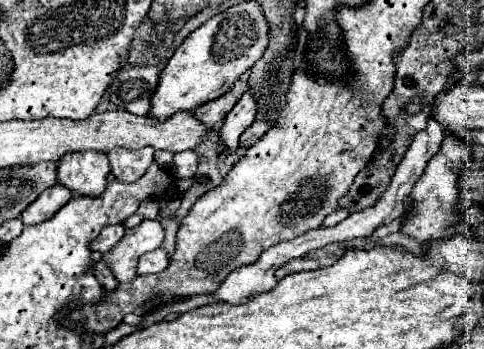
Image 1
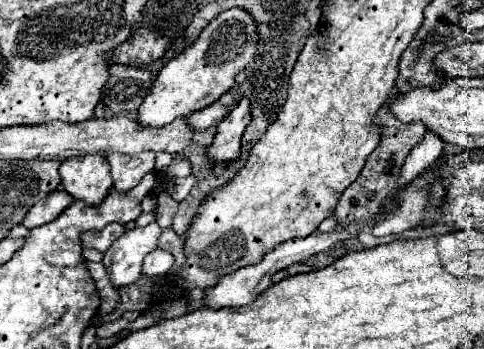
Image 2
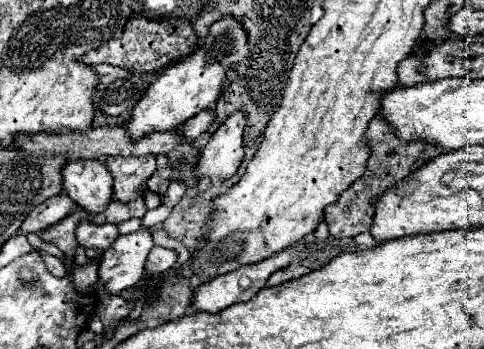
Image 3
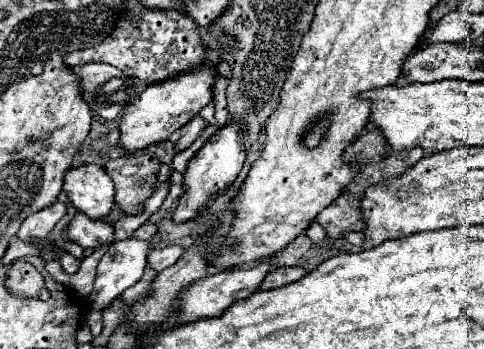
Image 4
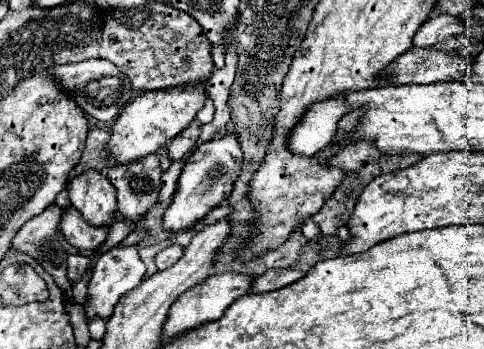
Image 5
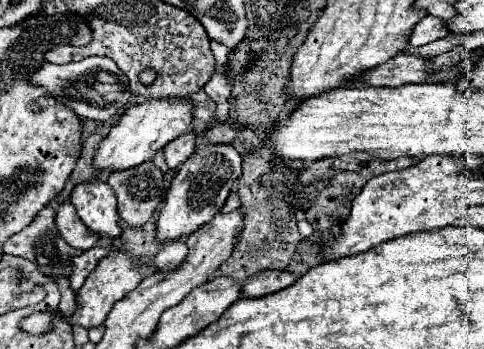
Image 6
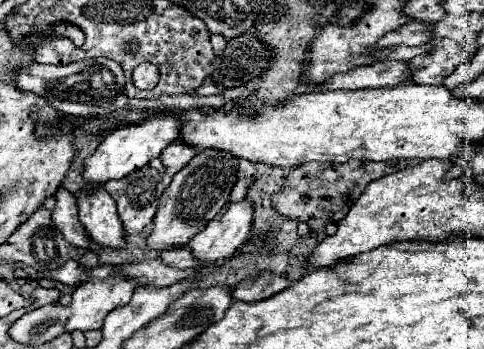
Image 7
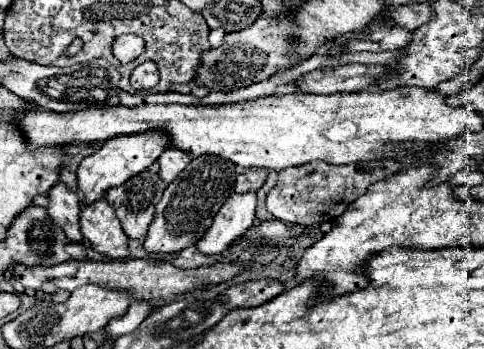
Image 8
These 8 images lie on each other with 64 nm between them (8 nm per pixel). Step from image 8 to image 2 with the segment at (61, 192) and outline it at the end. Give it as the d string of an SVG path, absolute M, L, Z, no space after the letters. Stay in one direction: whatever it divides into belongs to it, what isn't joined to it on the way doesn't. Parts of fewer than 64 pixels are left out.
M108 224L100 232L84 232L80 236L80 240L82 240L84 248L96 248L100 252L106 252L106 248L110 248L112 242L116 238L120 238L122 234L124 234L124 226L120 226L120 224Z

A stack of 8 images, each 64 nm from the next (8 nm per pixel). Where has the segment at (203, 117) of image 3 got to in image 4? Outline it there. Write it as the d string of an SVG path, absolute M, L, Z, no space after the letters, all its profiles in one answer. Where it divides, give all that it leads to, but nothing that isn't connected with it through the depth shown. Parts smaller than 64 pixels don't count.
M196 116L192 122L188 122L184 128L180 128L180 138L176 140L174 148L176 152L182 152L186 148L192 146L192 142L202 134L202 130L208 126L208 122L204 122L200 116Z

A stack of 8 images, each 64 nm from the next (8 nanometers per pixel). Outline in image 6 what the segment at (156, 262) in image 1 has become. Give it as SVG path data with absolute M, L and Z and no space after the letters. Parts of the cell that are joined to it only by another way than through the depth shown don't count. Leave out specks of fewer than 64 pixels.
M176 240L172 244L166 244L156 256L154 256L154 264L158 270L172 270L178 268L180 264L186 262L186 254L188 248L182 240Z

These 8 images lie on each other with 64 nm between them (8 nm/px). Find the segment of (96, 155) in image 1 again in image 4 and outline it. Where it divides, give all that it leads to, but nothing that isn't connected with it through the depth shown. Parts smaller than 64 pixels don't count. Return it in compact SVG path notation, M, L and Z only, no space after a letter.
M100 166L70 168L66 172L64 190L74 208L92 220L108 216L114 208L114 184Z

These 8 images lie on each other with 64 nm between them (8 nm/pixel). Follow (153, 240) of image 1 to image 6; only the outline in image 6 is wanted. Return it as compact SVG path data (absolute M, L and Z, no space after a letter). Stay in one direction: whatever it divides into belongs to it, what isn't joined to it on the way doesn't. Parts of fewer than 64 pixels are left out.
M122 252L108 254L106 258L100 260L98 268L86 278L82 288L76 292L76 312L72 316L64 316L64 320L70 326L82 326L82 328L104 324L108 312L112 310L112 304L116 304L128 292L132 292L136 284L140 284L140 280L142 280L142 268L128 254L122 254Z

